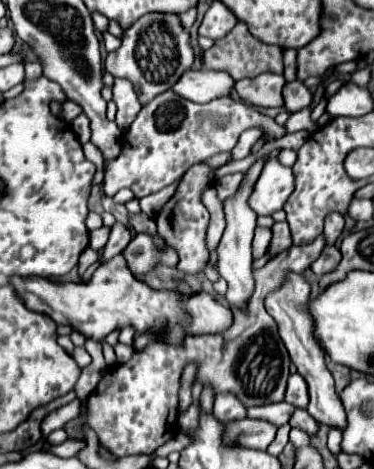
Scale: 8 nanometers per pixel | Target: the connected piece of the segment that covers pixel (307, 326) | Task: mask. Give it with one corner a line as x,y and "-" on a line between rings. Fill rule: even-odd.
289,273
283,281
283,285
277,291
271,291
265,297
265,309
267,313
275,319
275,323
279,325
279,335
289,351
289,357
293,361
293,365
297,367
297,373
303,375
303,379
309,385
309,405
307,411
311,417
315,417
319,423
327,425
327,427
335,427
335,429
345,429
347,427
347,413
343,409
343,403
339,399
339,395
335,393
333,387
333,375
329,373
327,365
325,365
325,355
321,351
321,347
317,347
319,343
315,343
317,339
313,339
313,321
309,319
307,313
307,303
309,303
309,283
297,275
297,273

